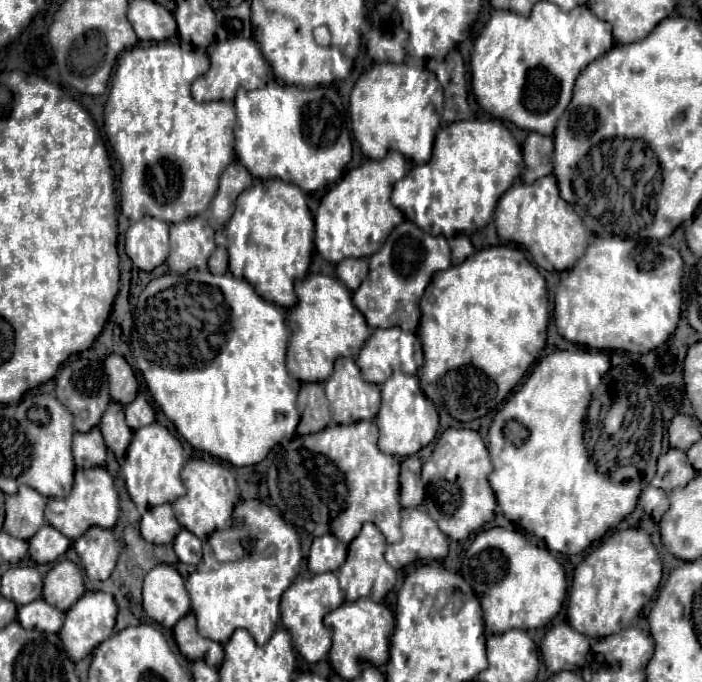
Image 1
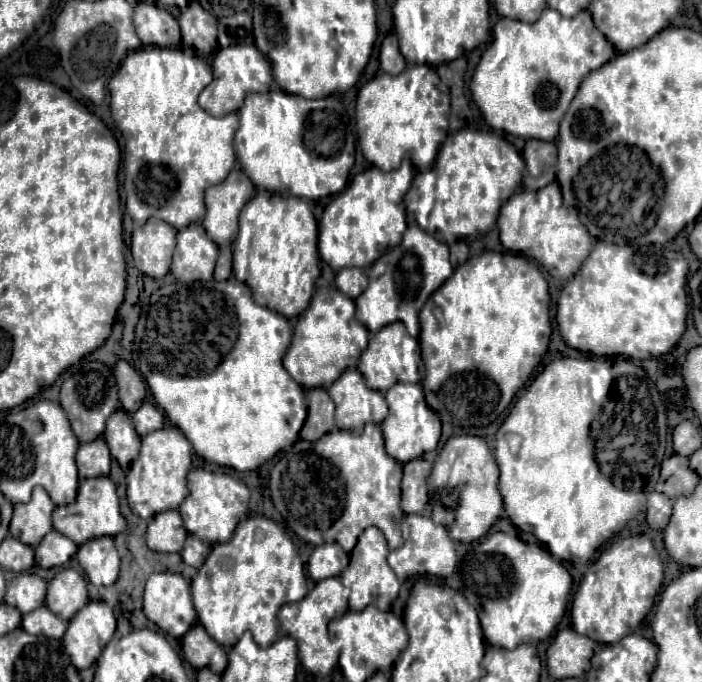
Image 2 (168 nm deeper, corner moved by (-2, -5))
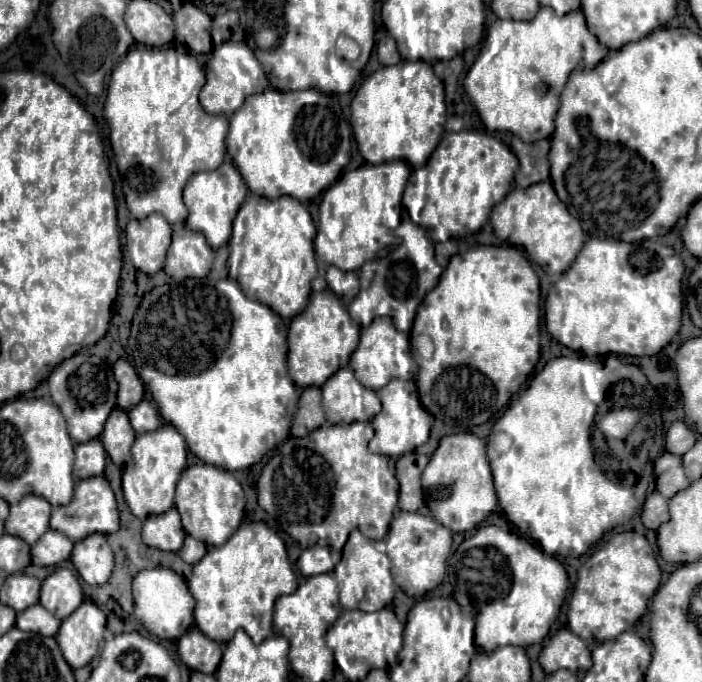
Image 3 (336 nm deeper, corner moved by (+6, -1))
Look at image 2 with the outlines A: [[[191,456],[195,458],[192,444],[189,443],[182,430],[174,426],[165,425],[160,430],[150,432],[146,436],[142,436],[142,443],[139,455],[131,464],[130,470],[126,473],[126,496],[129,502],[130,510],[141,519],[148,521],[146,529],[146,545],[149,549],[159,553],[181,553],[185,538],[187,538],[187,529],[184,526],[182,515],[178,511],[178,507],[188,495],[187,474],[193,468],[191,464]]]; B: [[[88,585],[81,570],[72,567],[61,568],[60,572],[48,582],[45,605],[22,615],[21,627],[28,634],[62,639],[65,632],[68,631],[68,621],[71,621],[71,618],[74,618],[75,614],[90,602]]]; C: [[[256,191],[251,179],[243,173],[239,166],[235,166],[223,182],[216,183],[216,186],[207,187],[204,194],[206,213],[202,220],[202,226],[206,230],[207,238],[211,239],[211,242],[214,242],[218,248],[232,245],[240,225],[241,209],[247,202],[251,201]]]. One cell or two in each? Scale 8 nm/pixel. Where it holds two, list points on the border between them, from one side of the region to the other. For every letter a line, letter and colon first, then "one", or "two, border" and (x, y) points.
A: two, border (177, 509), (159, 511), (148, 521)
B: two, border (46, 604), (48, 609), (67, 621)
C: one

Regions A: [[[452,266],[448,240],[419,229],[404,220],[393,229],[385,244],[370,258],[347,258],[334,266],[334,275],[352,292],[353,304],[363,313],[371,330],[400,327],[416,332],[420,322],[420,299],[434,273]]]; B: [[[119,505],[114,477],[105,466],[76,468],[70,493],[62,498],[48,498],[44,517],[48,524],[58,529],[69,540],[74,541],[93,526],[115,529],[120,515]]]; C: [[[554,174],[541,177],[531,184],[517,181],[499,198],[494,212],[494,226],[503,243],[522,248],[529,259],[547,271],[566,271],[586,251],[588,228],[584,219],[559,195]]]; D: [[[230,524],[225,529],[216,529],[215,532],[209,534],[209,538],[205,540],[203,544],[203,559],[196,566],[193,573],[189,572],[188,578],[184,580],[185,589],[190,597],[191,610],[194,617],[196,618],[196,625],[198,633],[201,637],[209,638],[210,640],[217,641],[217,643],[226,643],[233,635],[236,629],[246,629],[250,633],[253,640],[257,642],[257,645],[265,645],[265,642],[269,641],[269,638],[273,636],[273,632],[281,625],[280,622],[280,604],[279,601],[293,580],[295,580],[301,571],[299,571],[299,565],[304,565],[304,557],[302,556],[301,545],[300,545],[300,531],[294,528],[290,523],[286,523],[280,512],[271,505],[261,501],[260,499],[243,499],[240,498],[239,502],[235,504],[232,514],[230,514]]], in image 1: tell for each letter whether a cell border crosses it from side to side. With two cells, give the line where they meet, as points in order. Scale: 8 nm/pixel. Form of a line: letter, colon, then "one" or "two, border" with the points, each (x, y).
A: two, border (368, 258), (368, 273), (354, 292)
B: one
C: one
D: one

